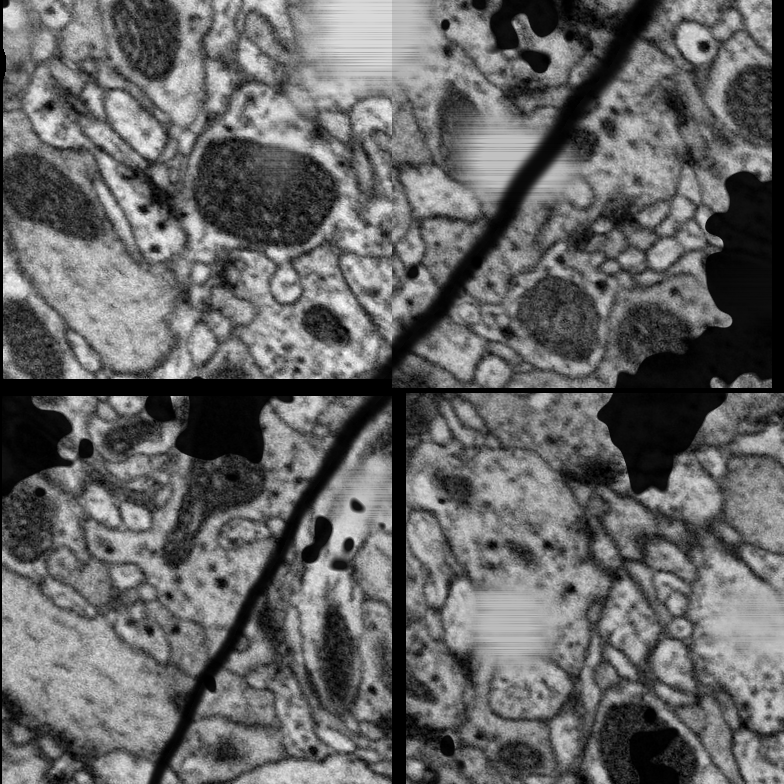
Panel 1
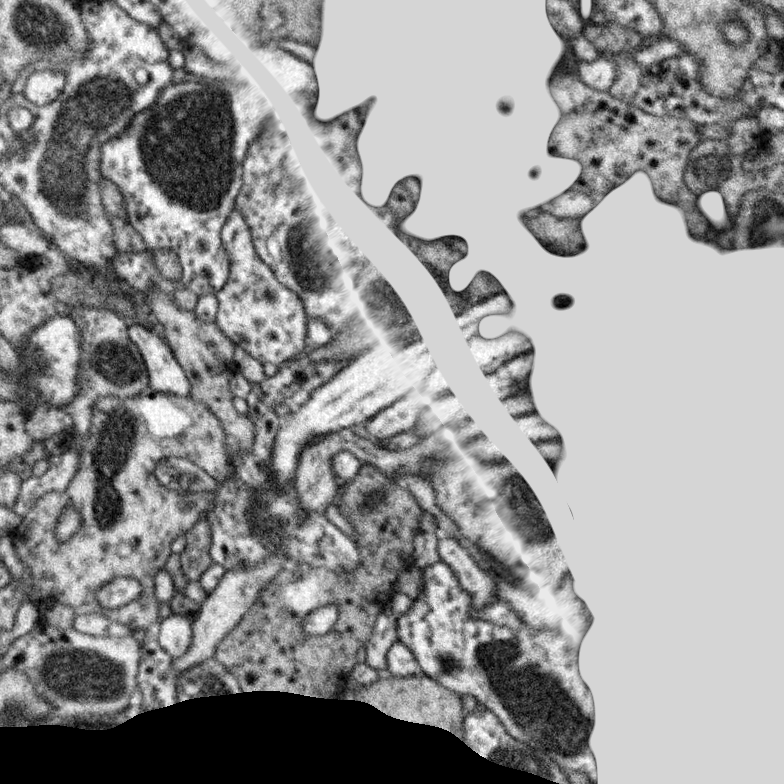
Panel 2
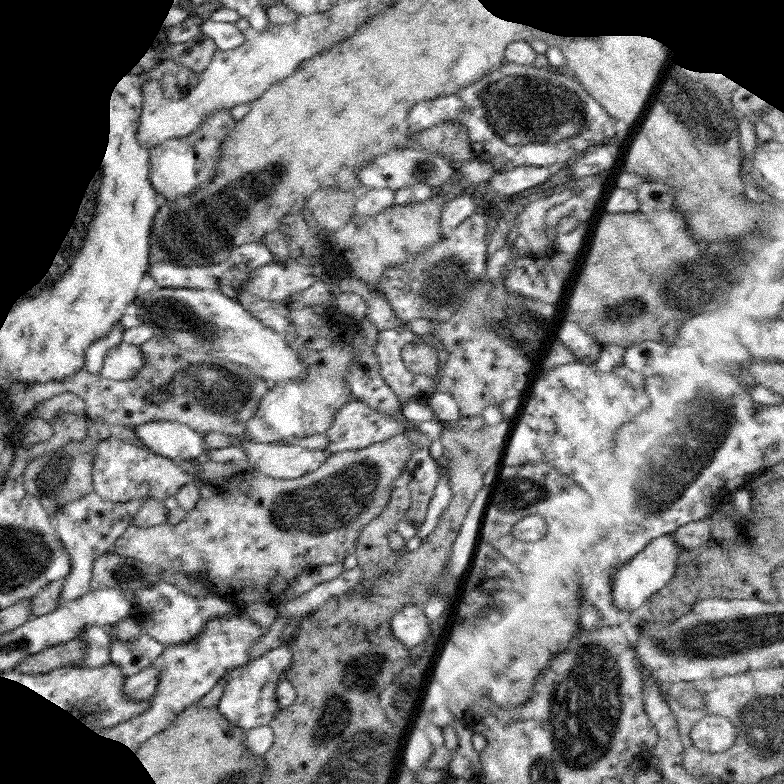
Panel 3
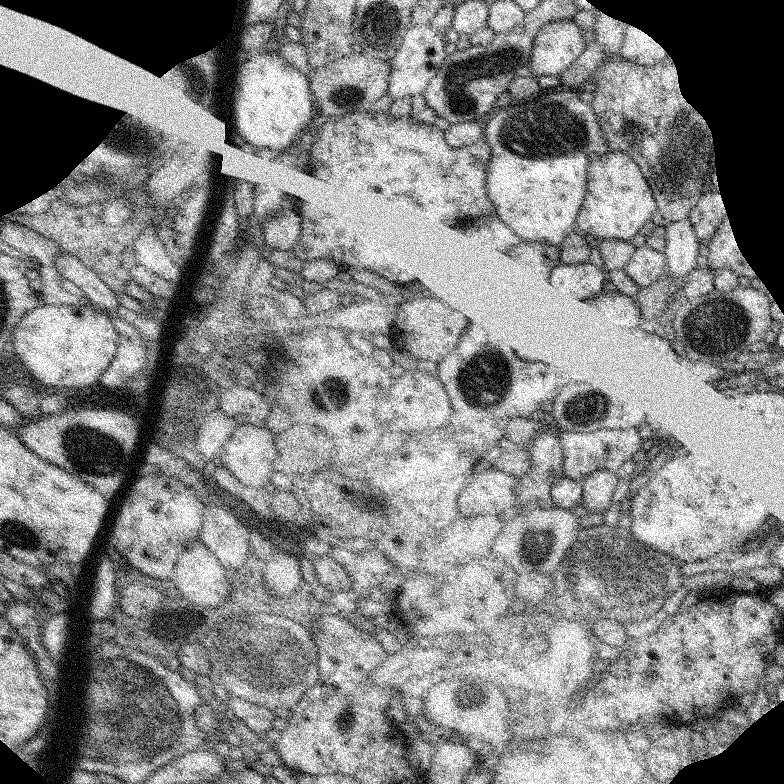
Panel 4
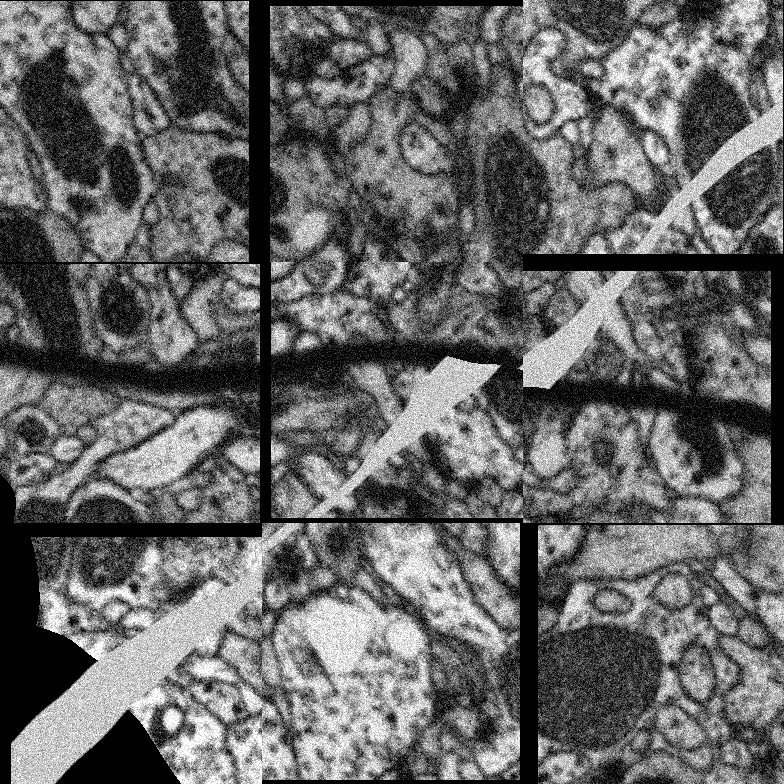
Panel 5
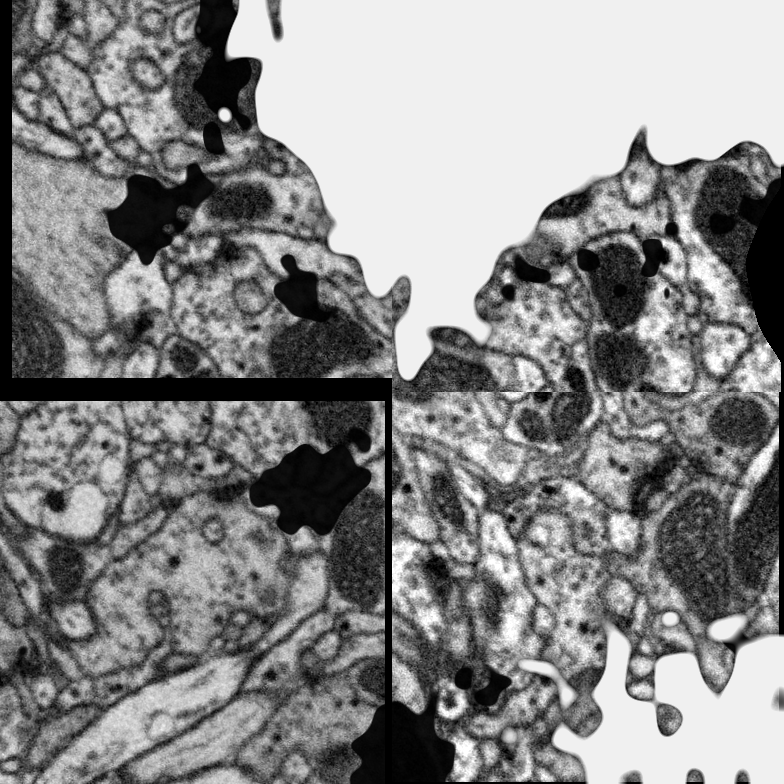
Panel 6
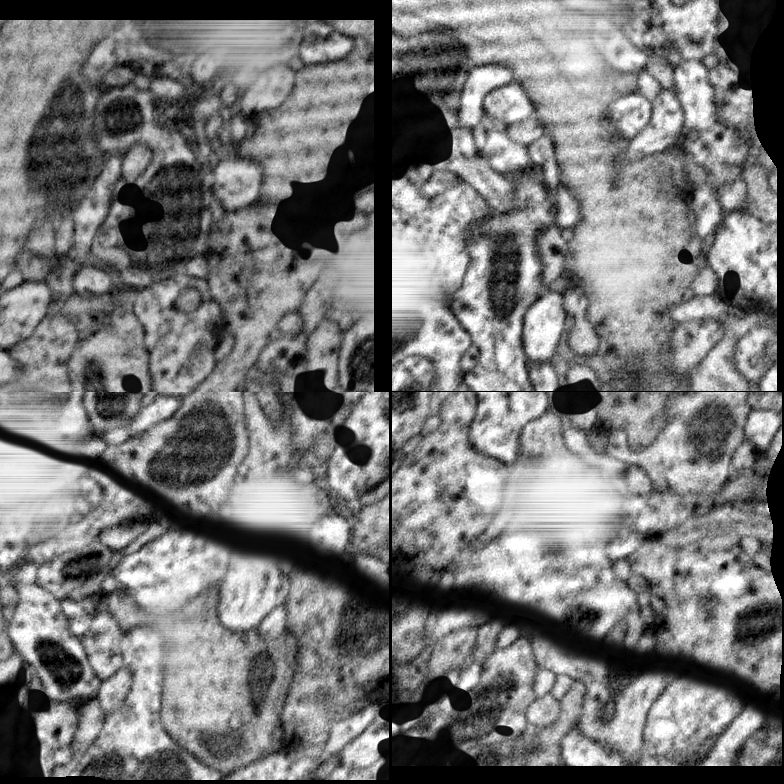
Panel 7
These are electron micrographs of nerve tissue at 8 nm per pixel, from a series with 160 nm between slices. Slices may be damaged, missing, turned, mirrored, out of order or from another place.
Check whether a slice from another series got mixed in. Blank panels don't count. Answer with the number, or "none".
4

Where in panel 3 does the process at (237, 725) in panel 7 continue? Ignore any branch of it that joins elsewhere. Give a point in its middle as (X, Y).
(198, 767)

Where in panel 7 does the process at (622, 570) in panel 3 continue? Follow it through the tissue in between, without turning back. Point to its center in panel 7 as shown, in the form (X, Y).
(543, 322)

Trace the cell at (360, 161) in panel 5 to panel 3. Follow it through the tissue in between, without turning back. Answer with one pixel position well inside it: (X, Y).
(320, 336)

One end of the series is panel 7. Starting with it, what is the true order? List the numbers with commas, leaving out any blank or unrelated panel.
7, 3, 1, 2, 6, 5

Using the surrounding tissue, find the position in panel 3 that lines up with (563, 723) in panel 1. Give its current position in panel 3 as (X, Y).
(75, 495)

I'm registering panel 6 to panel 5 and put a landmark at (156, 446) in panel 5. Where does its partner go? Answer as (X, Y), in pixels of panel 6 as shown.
(258, 662)

